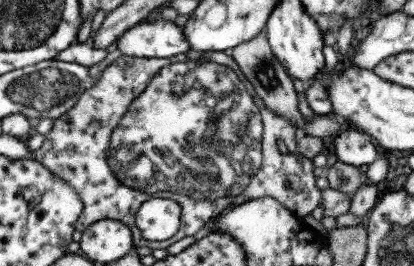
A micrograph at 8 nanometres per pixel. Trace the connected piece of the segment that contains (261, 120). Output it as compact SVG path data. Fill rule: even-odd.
M189 50L187 53L179 53L168 58L147 58L131 57L123 53L102 71L98 81L93 85L87 85L77 103L69 108L63 115L54 120L52 129L45 135L42 146L33 152L33 159L41 162L49 171L61 177L71 188L75 188L81 196L82 213L77 219L76 231L83 232L97 221L103 219L115 219L121 221L131 232L135 247L149 247L151 250L166 249L184 237L194 236L212 218L227 211L232 205L240 204L252 199L262 197L273 197L281 205L284 205L289 212L303 219L306 215L319 208L319 201L322 198L322 190L317 187L316 176L313 174L313 163L304 155L299 153L297 147L300 132L295 127L295 123L289 123L287 117L275 115L271 109L263 103L262 99L255 93L255 88L245 74L241 71L237 62L230 56L229 52L209 52ZM155 194L174 199L181 204L182 214L180 218L179 232L166 241L156 244L149 244L147 239L142 237L141 231L136 227L135 214L143 202L151 199Z

